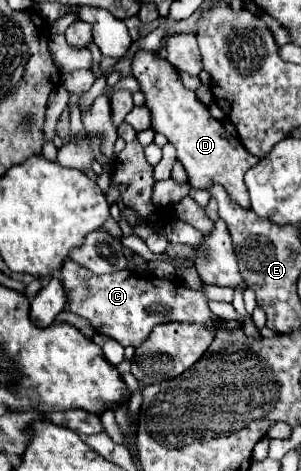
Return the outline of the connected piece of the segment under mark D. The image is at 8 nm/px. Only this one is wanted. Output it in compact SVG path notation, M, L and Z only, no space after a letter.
M137 51L133 57L133 77L141 83L141 91L147 97L147 107L153 115L153 129L163 133L169 143L175 145L177 159L185 165L191 187L209 191L215 183L219 183L233 203L249 209L249 195L245 191L243 175L259 159L251 155L237 137L229 135L221 121L211 117L209 109L197 101L193 91L183 87L181 79L165 59L151 51Z

